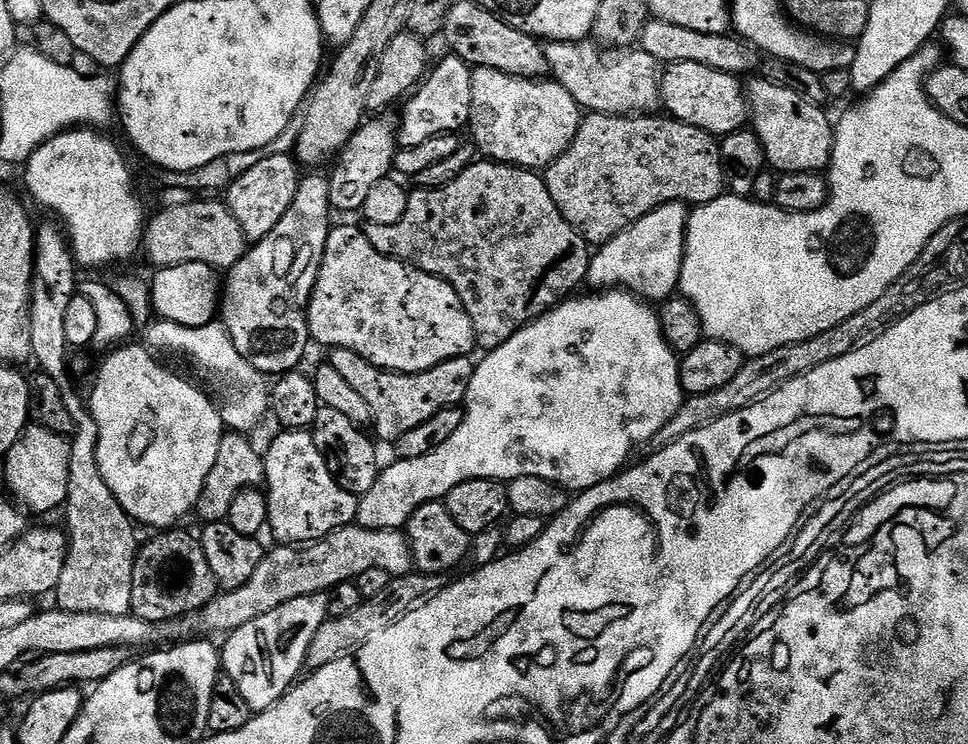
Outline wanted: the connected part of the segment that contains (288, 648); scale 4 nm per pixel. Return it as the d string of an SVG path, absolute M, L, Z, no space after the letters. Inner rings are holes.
M325 593L299 596L262 614L262 618L254 618L254 622L246 622L246 626L234 630L225 639L228 641L224 648L222 644L223 671L234 678L234 686L238 686L253 713L264 712L274 706L274 702L281 700L289 688L297 683L306 668L310 642L314 642L318 626L322 626L328 617Z

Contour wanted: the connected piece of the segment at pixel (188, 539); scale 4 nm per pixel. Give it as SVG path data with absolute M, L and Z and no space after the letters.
M164 530L153 535L156 537L136 553L131 615L151 624L176 622L179 616L191 617L218 595L214 570L206 562L199 539L188 532L176 531L180 530Z

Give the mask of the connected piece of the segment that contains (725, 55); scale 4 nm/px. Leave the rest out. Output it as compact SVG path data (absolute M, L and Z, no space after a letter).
M655 18L649 19L638 41L639 47L667 66L678 62L698 62L698 66L710 66L731 76L743 77L761 67L762 56L753 45L736 34L701 34L699 30L686 30L686 26L674 26Z

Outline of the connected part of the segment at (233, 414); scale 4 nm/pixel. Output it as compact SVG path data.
M116 272L108 280L108 285L92 280L79 285L79 295L82 295L93 303L95 312L97 312L97 333L95 335L94 346L100 348L112 348L124 341L127 341L134 328L134 319L138 323L144 324L148 319L152 319L144 328L143 343L149 349L169 348L172 352L181 352L184 356L189 356L196 364L201 364L222 387L228 388L224 392L224 404L220 408L220 416L224 420L225 429L233 432L243 432L252 434L252 431L259 426L270 412L270 384L263 372L260 372L254 366L250 366L250 362L246 362L246 358L242 358L242 354L238 354L238 350L234 346L234 342L230 338L230 334L224 329L224 323L220 320L210 322L208 325L198 326L182 326L178 322L163 320L161 318L153 318L154 311L152 306L152 298L150 295L150 284L147 279L145 281L140 276L131 276L128 272Z

